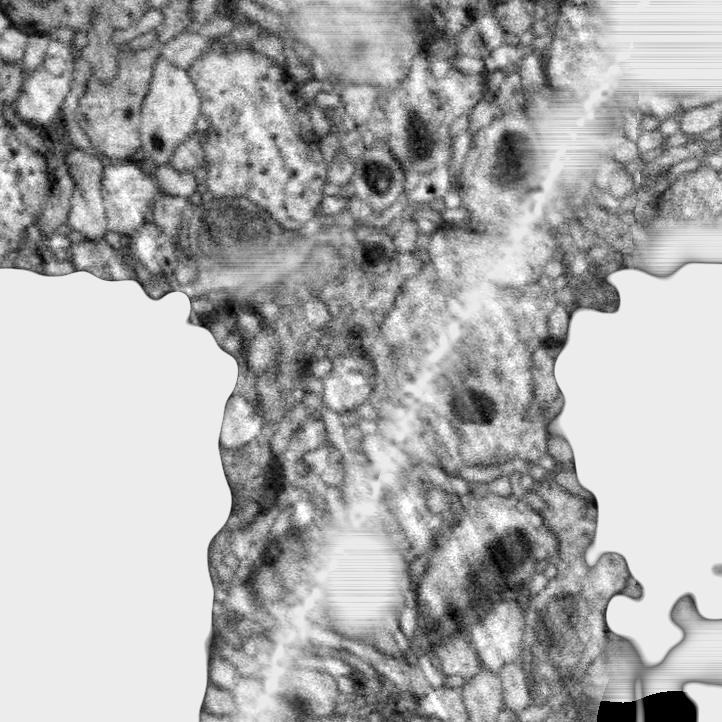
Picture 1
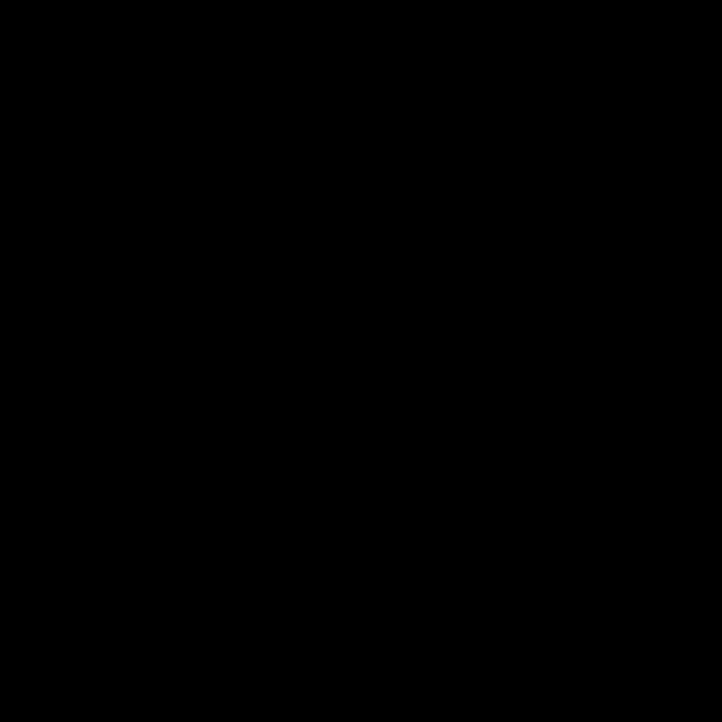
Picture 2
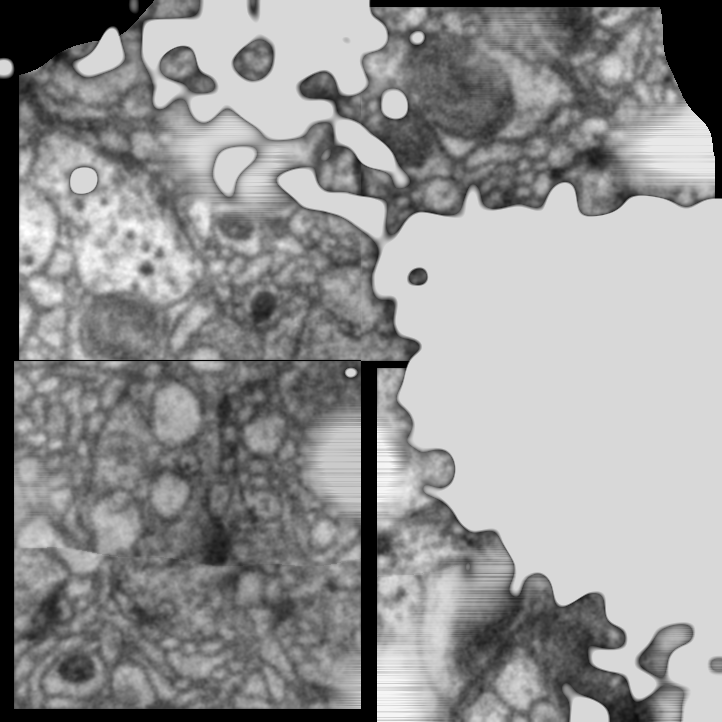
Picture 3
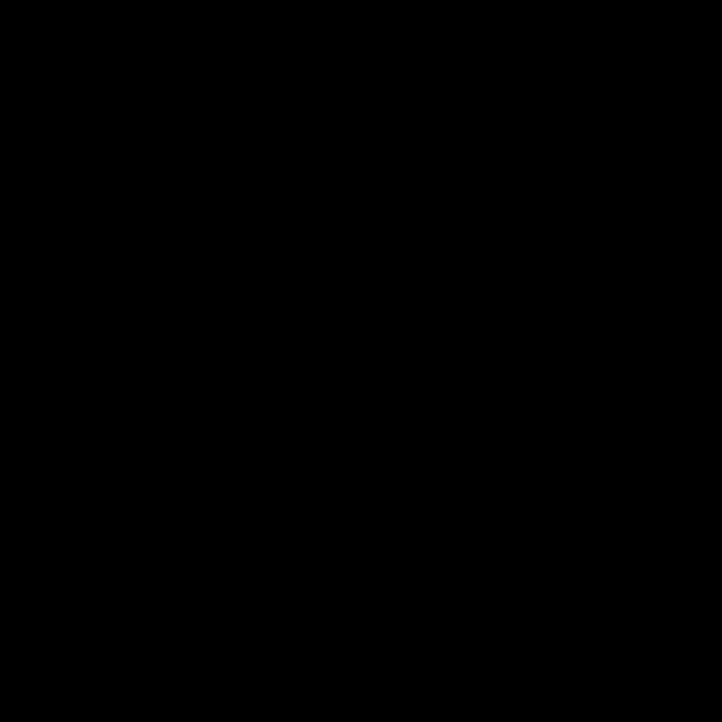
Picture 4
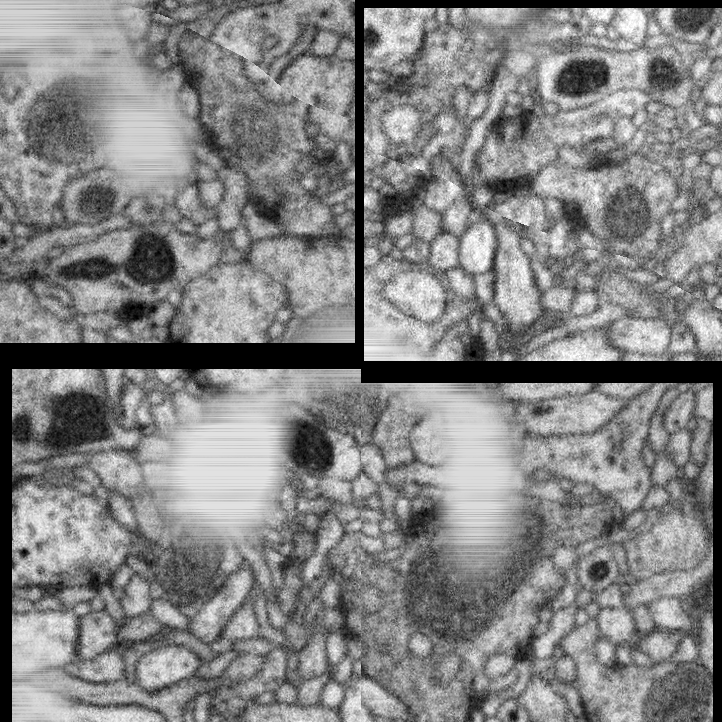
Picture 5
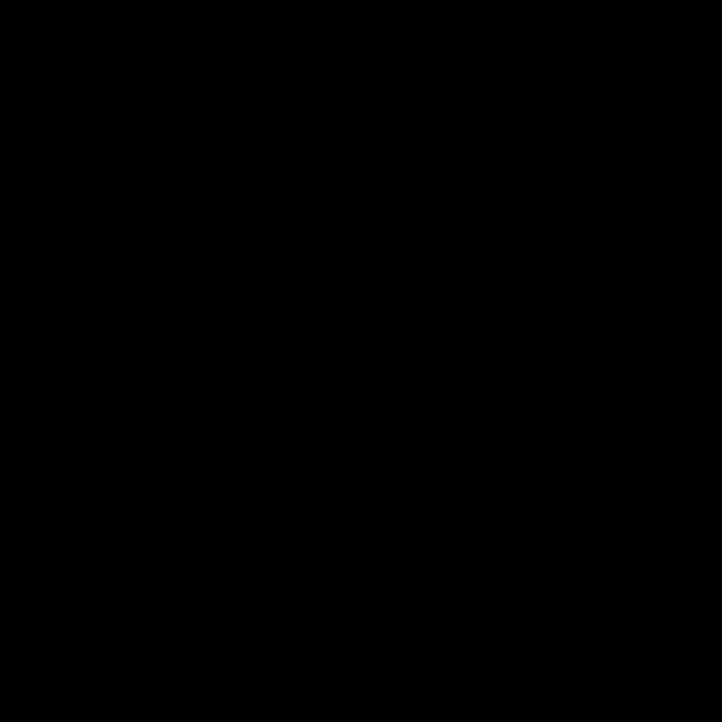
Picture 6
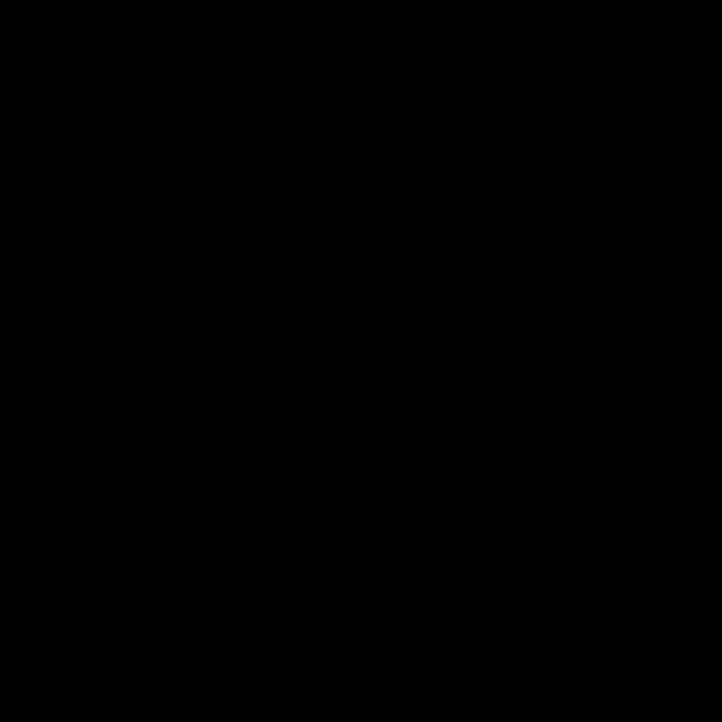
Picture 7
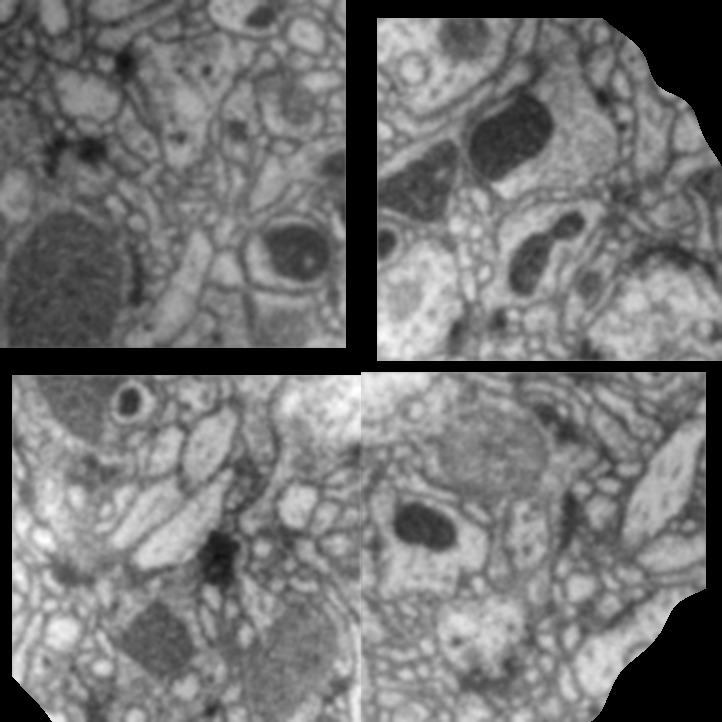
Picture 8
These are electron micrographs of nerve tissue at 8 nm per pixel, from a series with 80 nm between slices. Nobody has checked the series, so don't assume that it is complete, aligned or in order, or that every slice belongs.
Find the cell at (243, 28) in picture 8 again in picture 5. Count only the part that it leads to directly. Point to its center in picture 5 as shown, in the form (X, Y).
(157, 670)

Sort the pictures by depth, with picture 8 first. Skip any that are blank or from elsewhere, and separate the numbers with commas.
8, 5, 1, 3

